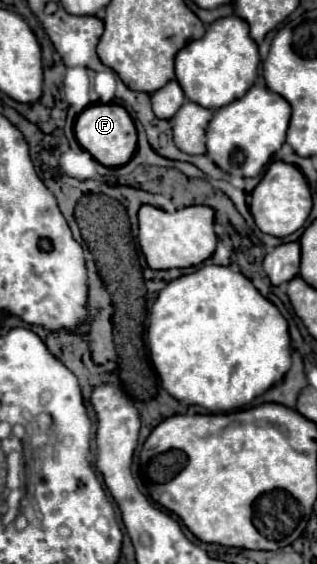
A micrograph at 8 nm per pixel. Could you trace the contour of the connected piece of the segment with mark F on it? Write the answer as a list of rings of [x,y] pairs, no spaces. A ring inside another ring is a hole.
[[[90,104],[74,124],[74,134],[80,146],[94,156],[102,166],[116,168],[126,164],[136,150],[136,126],[130,114],[118,104]]]

